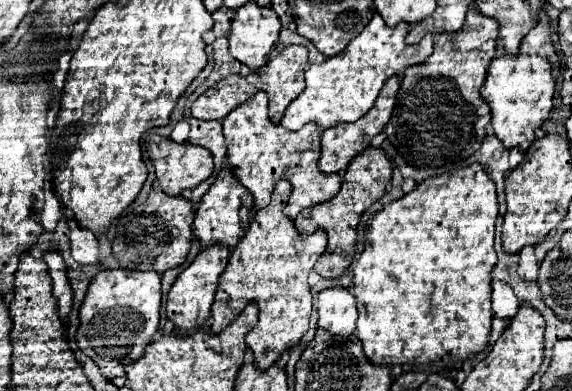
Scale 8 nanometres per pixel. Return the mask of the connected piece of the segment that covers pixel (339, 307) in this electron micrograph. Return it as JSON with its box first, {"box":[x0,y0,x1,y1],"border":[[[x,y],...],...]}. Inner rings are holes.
{"box":[317,288,357,338],"border":[[[345,288],[323,290],[317,296],[319,328],[333,336],[349,338],[356,328],[357,308],[355,296]]]}

